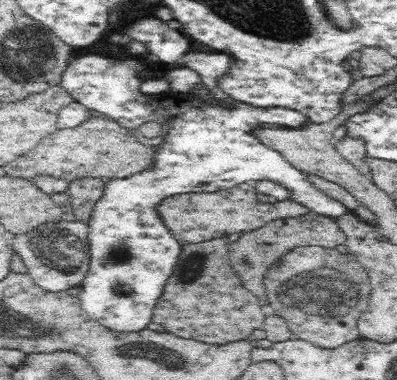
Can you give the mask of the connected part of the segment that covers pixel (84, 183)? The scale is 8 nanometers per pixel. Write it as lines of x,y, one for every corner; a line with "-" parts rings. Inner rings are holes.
82,178
69,183
67,209
74,213
76,220
88,225
96,204
104,196
107,181
100,178

